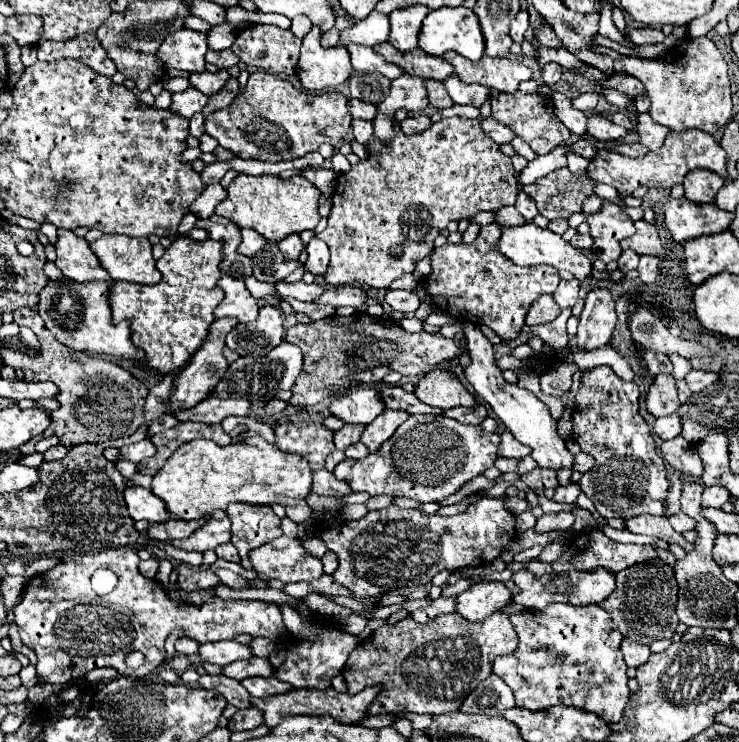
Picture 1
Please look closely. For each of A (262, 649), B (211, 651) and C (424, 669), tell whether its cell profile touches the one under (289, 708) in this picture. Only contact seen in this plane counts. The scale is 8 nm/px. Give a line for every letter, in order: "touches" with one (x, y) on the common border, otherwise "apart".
A: apart
B: apart
C: touches (366, 687)

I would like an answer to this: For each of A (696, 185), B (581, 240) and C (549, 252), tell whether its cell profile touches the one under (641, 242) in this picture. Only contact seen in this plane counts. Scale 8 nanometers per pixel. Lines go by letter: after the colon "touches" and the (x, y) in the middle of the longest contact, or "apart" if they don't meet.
A: apart
B: apart
C: apart

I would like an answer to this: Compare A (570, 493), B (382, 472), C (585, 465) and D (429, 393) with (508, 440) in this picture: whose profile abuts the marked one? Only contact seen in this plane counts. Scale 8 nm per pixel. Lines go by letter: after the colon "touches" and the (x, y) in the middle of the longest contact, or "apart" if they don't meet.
A: apart
B: touches (498, 445)
C: apart
D: apart

